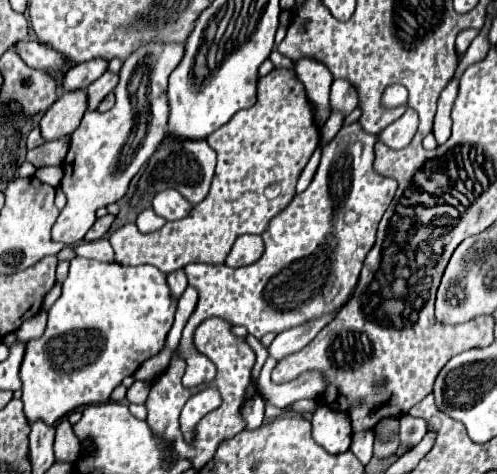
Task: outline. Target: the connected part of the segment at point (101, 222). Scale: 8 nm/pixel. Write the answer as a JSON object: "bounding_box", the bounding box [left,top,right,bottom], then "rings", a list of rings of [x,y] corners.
{"bounding_box":[84,214,114,242],"rings":[[[108,214],[108,216],[104,216],[104,218],[98,218],[96,224],[90,228],[90,232],[84,236],[84,240],[86,240],[86,242],[92,242],[92,240],[102,238],[102,236],[110,230],[112,222],[114,222],[114,216],[112,216],[112,214]]]}

